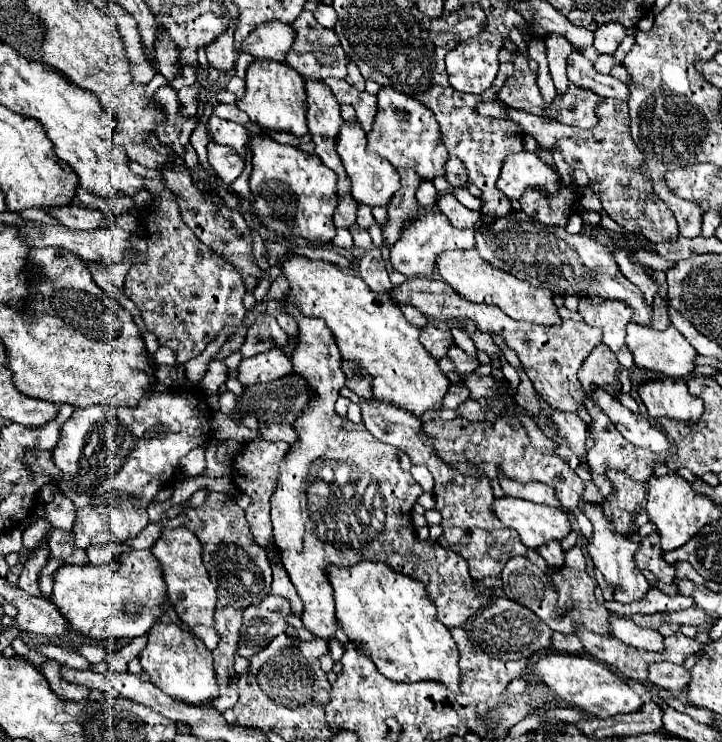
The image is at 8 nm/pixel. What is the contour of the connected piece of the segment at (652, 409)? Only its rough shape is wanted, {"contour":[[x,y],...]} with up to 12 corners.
{"contour":[[684,379],[646,381],[638,395],[654,419],[698,421],[704,403]]}

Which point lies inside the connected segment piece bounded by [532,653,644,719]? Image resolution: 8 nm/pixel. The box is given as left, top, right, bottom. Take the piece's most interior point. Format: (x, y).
(582, 682)

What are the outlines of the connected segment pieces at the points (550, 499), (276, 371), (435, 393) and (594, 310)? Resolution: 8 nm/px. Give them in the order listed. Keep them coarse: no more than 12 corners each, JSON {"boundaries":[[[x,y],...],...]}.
{"boundaries":[[[502,477],[504,493],[562,509],[554,489],[538,481],[518,483]],[[274,347],[242,359],[242,385],[270,383],[292,373],[290,357]],[[292,255],[290,301],[326,321],[376,399],[418,419],[450,379],[394,301]],[[580,301],[584,323],[602,331],[602,343],[620,365],[634,367],[624,341],[632,309],[622,301]]]}

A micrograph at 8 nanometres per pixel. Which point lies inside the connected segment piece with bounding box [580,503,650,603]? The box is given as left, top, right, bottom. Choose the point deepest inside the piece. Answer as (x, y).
(613, 555)

